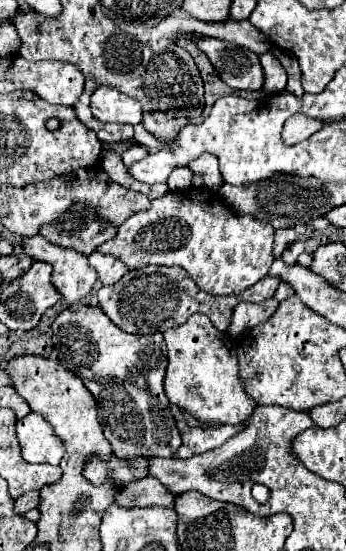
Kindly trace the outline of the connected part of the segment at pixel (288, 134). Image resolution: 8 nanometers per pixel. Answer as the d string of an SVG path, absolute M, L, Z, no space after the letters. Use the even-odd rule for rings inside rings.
M301 112L293 114L285 126L283 126L283 132L281 132L281 138L285 144L297 144L305 138L309 138L313 132L317 132L321 128L321 122L319 120L313 120Z

